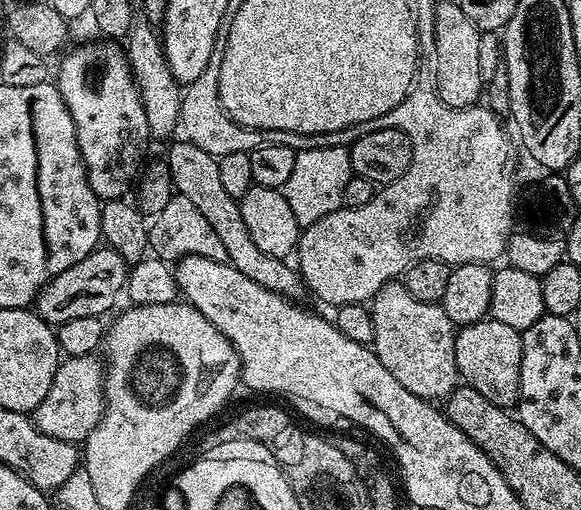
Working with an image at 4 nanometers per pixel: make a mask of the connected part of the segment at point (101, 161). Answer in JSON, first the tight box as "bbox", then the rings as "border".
{"bbox":[55,40,151,202],"border":[[[96,40],[78,49],[70,48],[60,58],[61,70],[55,84],[73,116],[91,191],[95,191],[102,202],[120,201],[128,194],[125,193],[128,189],[130,192],[134,188],[142,172],[141,160],[145,157],[145,148],[151,144],[151,136],[126,50],[112,40]]]}

